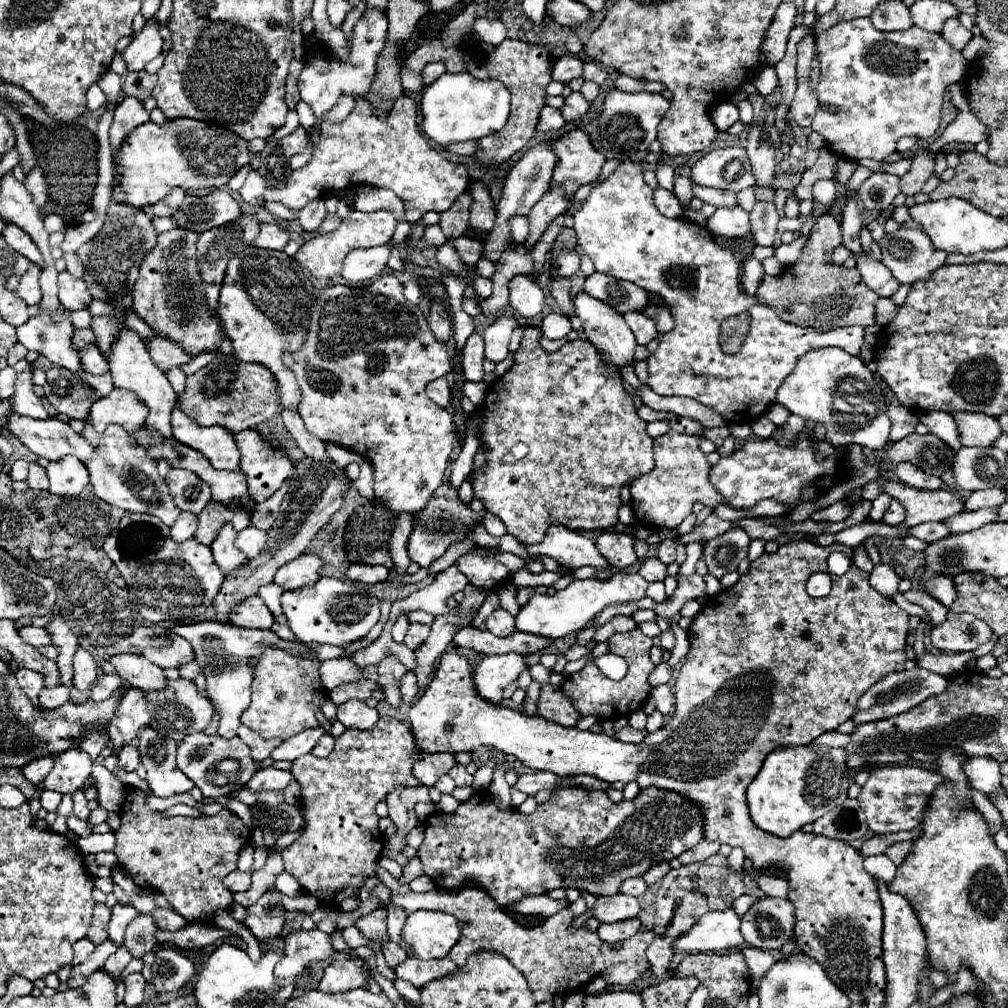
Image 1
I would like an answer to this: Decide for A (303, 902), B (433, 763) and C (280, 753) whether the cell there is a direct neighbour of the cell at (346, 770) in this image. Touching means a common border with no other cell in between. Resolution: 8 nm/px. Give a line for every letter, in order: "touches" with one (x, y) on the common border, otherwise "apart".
A: touches (313, 896)
B: touches (413, 772)
C: touches (301, 755)

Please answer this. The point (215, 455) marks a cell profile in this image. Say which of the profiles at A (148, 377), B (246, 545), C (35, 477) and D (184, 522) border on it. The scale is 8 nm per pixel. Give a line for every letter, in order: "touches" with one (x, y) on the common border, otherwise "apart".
A: touches (170, 422)
B: apart
C: apart
D: apart

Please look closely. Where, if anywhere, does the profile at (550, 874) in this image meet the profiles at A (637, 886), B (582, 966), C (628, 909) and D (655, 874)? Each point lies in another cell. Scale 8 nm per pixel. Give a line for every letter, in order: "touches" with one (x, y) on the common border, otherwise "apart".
A: touches (626, 879)
B: touches (485, 891)
C: touches (608, 895)
D: touches (654, 865)

